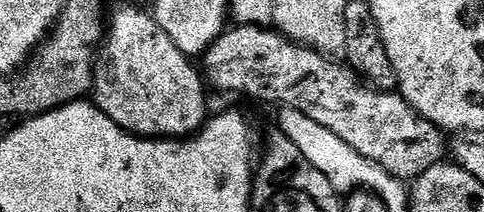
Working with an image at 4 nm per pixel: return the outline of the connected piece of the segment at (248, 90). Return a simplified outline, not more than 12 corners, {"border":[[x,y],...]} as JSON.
{"border":[[235,25],[211,91],[304,112],[393,178],[447,157],[401,94],[273,28]]}

